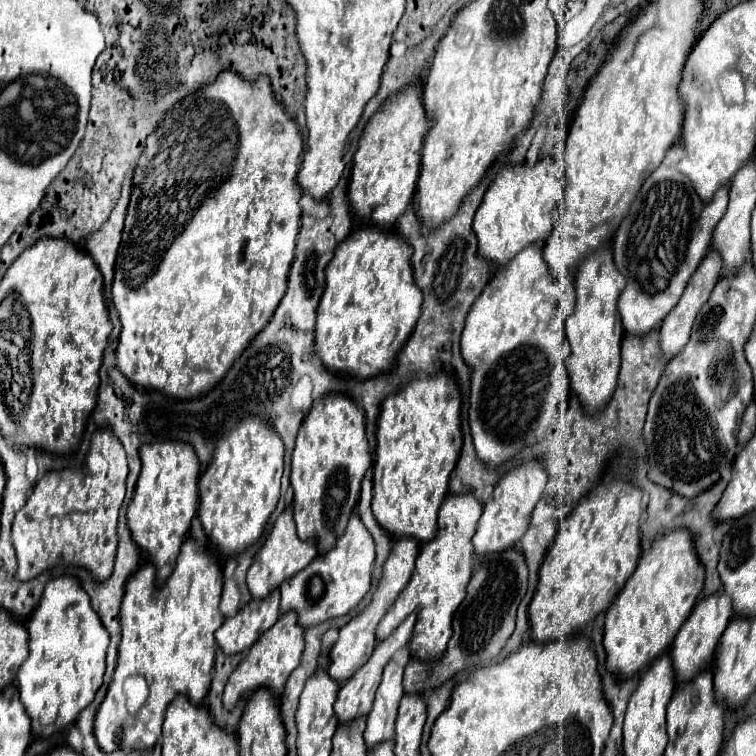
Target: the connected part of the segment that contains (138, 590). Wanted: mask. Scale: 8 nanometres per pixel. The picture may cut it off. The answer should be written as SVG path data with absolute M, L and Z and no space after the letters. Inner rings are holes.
M186 539L182 545L182 551L178 555L176 567L172 575L166 579L164 585L156 585L156 569L152 563L142 565L126 583L126 595L122 599L122 641L118 645L118 663L114 671L114 681L110 683L106 701L100 705L94 721L94 735L102 751L112 753L118 749L126 747L136 747L136 749L146 749L154 747L160 733L162 733L162 723L164 723L164 713L168 703L184 691L194 705L200 705L210 689L210 673L214 665L214 653L216 653L216 643L214 643L214 633L218 627L222 627L224 617L218 609L220 605L220 595L224 587L224 577L220 567L212 561L210 553L196 541L196 539ZM130 675L144 675L146 683L150 687L150 695L146 703L138 709L138 713L130 713L122 703L122 681L128 679Z

